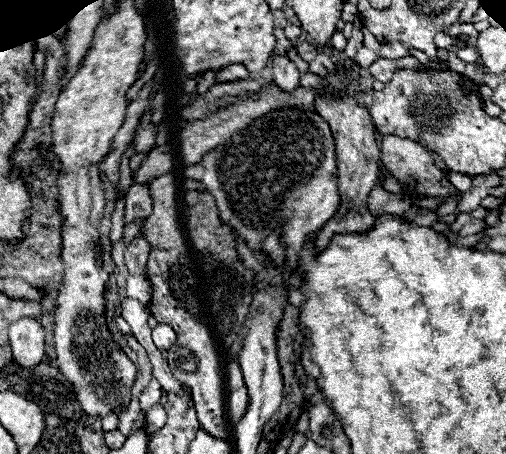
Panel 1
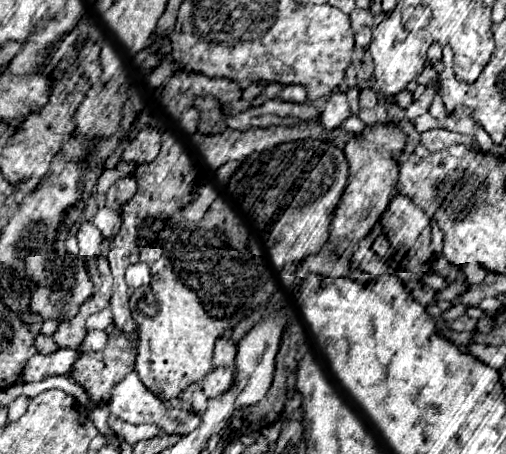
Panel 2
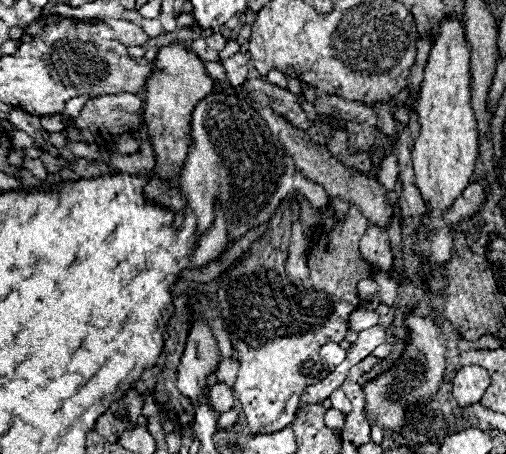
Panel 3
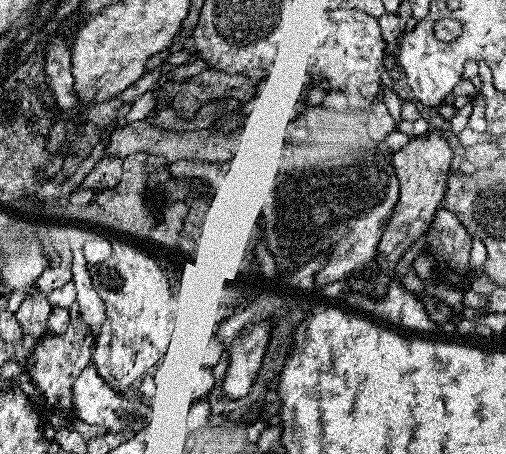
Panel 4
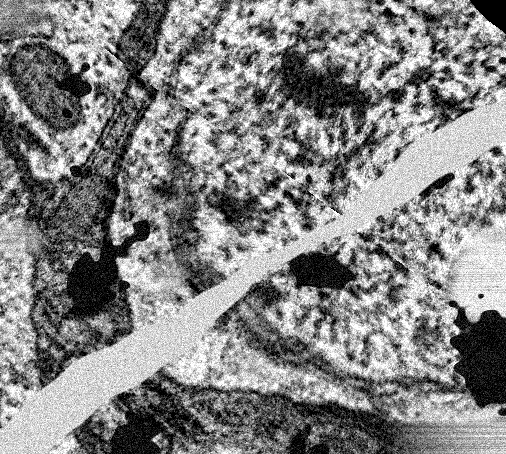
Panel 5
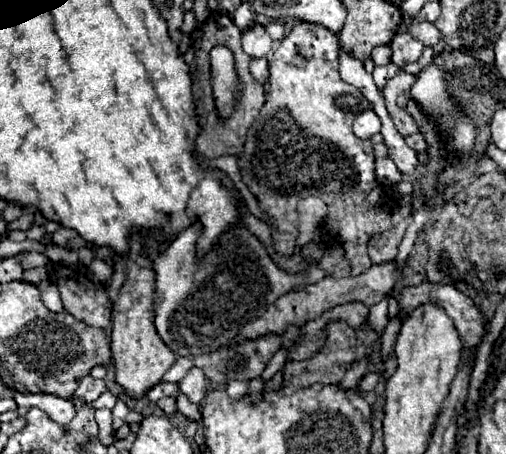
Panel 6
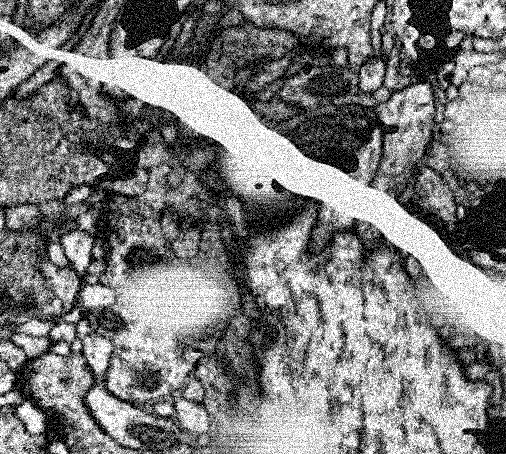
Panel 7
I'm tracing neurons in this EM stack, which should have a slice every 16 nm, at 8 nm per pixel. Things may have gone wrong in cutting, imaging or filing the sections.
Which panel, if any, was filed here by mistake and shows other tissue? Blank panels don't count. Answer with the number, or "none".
5

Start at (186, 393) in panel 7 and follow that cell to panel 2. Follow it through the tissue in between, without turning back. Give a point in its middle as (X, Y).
(227, 350)

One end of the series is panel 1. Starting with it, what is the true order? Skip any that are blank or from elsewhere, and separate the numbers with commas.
1, 2, 3, 4, 6, 7

